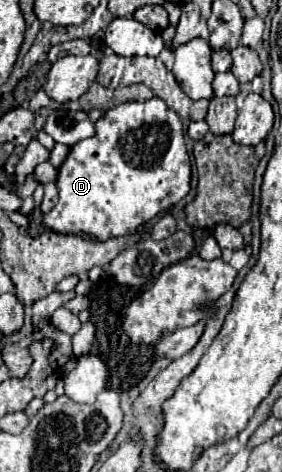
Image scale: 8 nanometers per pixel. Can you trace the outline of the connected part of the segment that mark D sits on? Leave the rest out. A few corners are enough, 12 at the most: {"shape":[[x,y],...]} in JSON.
{"shape":[[161,98],[97,120],[57,174],[45,226],[131,236],[189,194]]}

